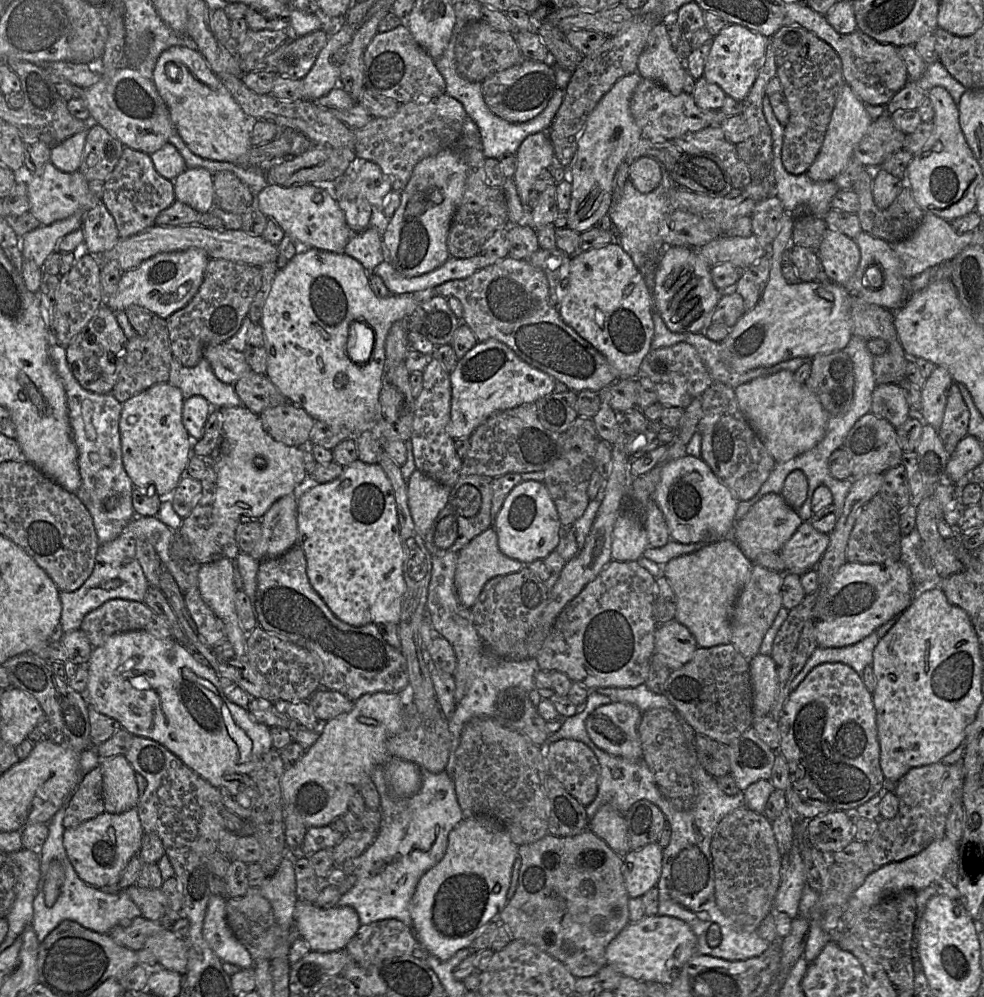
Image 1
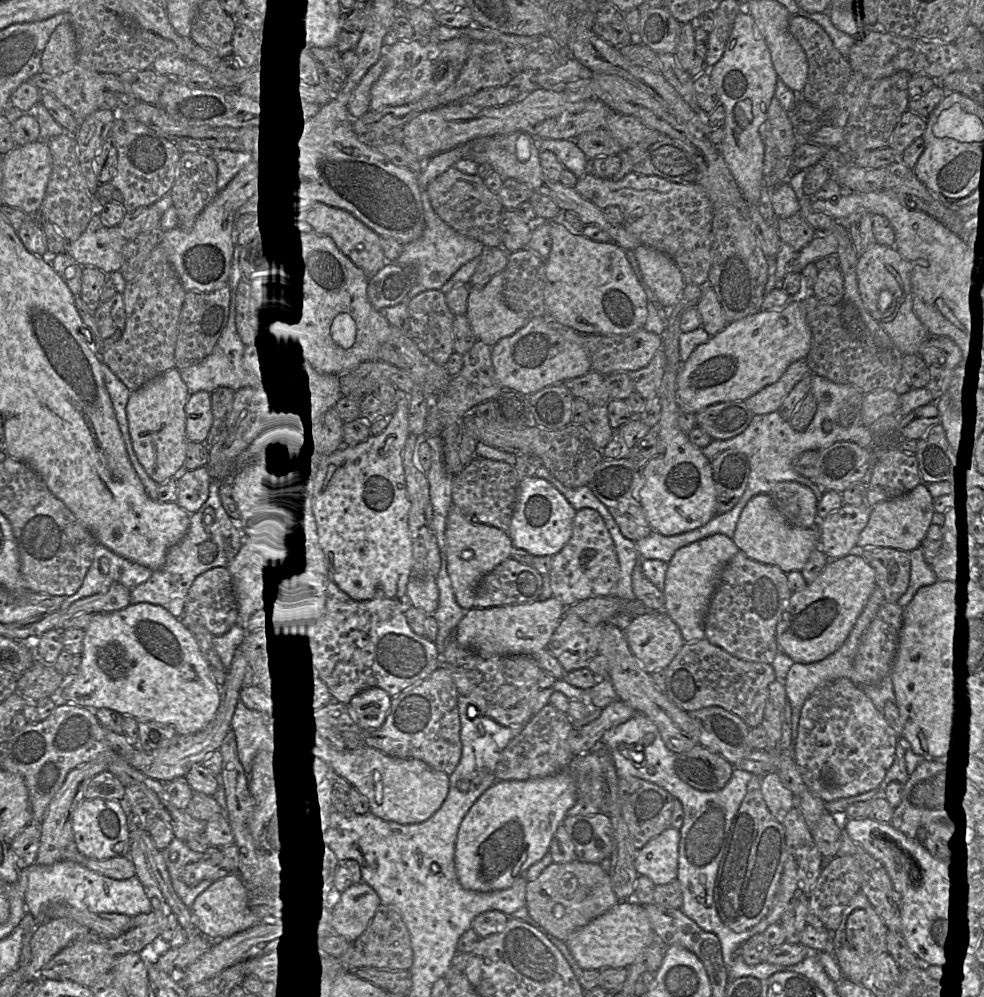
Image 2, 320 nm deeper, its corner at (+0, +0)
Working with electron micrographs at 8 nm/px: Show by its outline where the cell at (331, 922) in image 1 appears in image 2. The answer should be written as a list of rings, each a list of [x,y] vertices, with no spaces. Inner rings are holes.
[[[350,882],[332,895],[332,930],[356,939],[380,904],[379,896],[366,882]]]

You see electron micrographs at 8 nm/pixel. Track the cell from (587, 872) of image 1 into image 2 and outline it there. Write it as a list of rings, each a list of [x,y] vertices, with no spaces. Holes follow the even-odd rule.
[[[578,859],[567,863],[551,863],[540,875],[527,883],[525,907],[531,919],[547,934],[566,942],[575,930],[587,925],[619,903],[612,888],[610,875],[600,864],[581,862]]]

